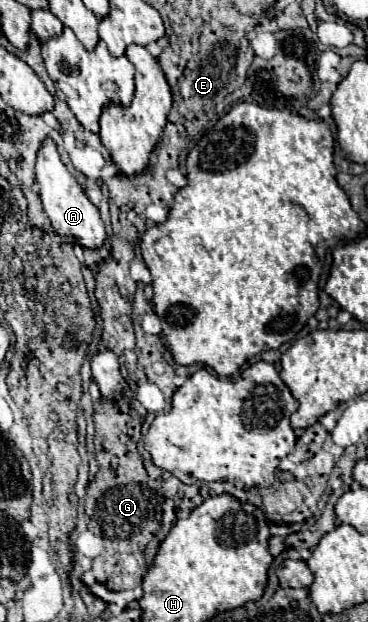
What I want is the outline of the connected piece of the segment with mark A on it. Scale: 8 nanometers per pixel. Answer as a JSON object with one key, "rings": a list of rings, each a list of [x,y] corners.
{"rings":[[[45,140],[43,148],[37,154],[37,184],[39,184],[39,196],[43,200],[43,208],[53,224],[53,230],[61,238],[67,238],[71,244],[79,244],[83,248],[103,246],[103,240],[107,234],[105,234],[99,210],[89,202],[83,188],[71,176],[67,166],[61,162],[53,140]]]}

